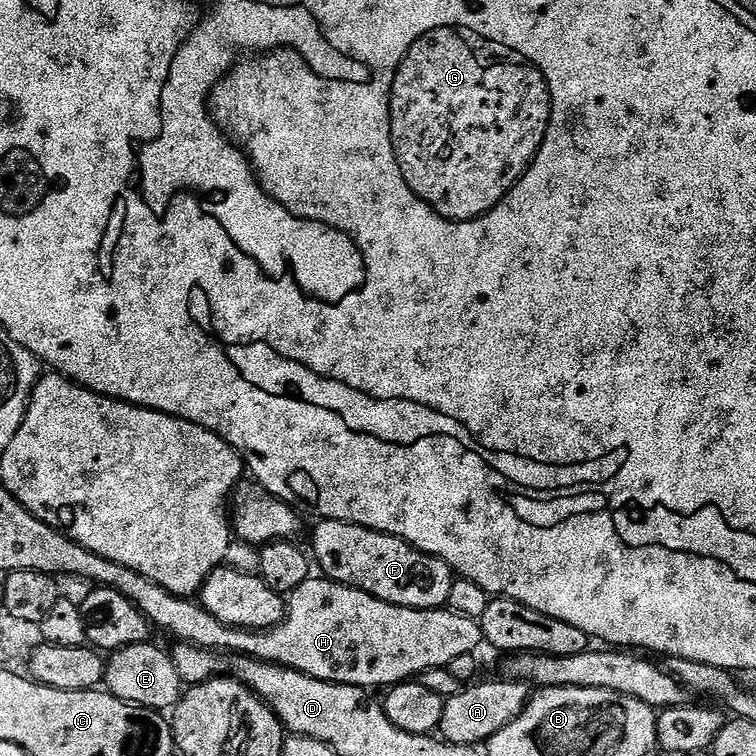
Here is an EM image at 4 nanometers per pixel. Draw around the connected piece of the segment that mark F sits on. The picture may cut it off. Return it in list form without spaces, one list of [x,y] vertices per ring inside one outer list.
[[[325,519],[319,523],[312,532],[310,552],[315,567],[319,571],[321,568],[327,579],[403,608],[443,609],[447,605],[454,573],[437,556],[419,552],[413,544],[407,544],[397,536],[375,532],[357,524]]]

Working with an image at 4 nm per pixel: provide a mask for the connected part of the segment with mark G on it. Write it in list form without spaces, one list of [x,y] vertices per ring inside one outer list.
[[[432,24],[432,28],[424,28],[408,48],[404,48],[398,66],[392,68],[392,80],[388,84],[388,149],[392,151],[392,160],[396,160],[396,172],[400,172],[400,181],[404,188],[420,200],[420,204],[428,204],[434,214],[446,218],[446,223],[480,224],[480,220],[488,220],[520,184],[524,184],[524,176],[536,168],[536,160],[540,160],[540,152],[544,152],[544,144],[548,144],[548,135],[552,132],[552,120],[556,120],[556,96],[552,92],[552,80],[548,72],[532,60],[532,56],[524,56],[520,48],[512,48],[512,44],[503,44],[500,40],[492,40],[492,36],[484,36],[484,32],[476,32],[476,28],[468,28],[468,24]]]

